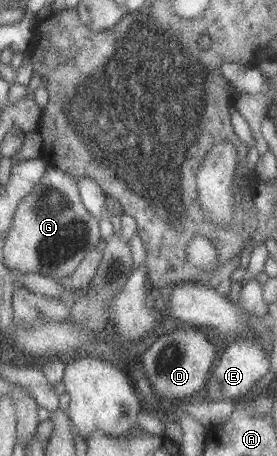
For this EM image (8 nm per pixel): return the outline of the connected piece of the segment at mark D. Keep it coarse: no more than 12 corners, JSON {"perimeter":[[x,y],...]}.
{"perimeter":[[200,331],[164,332],[140,362],[155,398],[204,388],[219,352]]}

